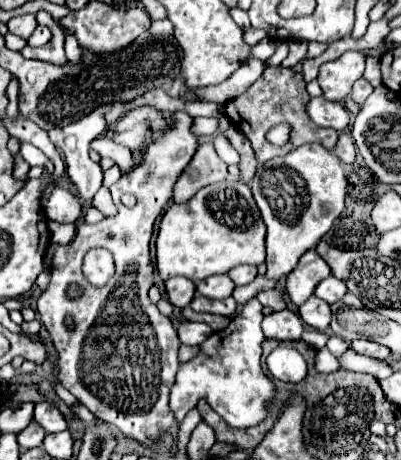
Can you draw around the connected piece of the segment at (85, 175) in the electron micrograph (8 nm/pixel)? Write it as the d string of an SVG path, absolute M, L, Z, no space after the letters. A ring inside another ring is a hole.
M113 102L103 104L103 106L97 106L95 110L91 110L89 114L85 114L81 120L73 122L73 124L67 124L67 126L63 126L63 128L53 128L53 130L49 130L51 142L53 142L57 148L63 148L65 164L67 164L67 176L69 176L71 182L77 186L77 192L79 192L79 198L81 198L81 200L91 200L91 198L95 196L95 192L101 188L101 184L103 184L103 168L89 158L89 144L105 132L105 128L107 128L105 114L111 110L111 106L113 106Z

